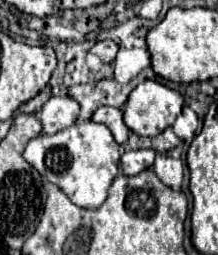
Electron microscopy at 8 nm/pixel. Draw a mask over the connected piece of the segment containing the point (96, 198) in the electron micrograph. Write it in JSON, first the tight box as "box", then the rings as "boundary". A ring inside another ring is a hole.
{"box":[24,121,120,209],"boundary":[[[88,121],[74,123],[68,129],[58,131],[56,135],[38,135],[34,137],[24,151],[24,159],[50,183],[58,185],[72,203],[84,209],[98,209],[106,197],[108,187],[118,175],[120,145],[116,145],[110,129],[106,125]]]}

